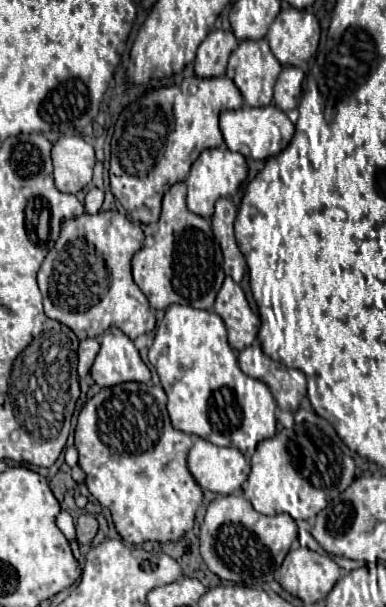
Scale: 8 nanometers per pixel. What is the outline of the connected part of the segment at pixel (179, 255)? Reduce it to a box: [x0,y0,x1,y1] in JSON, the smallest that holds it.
[132,184,223,310]

